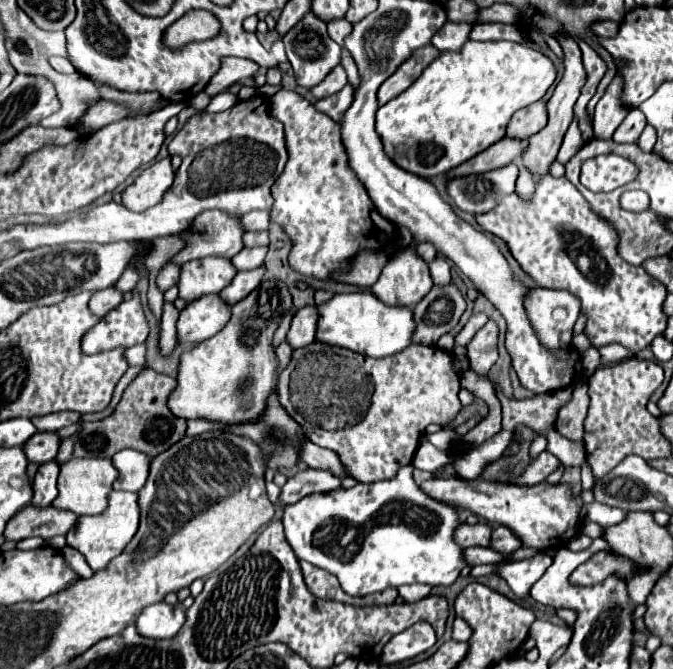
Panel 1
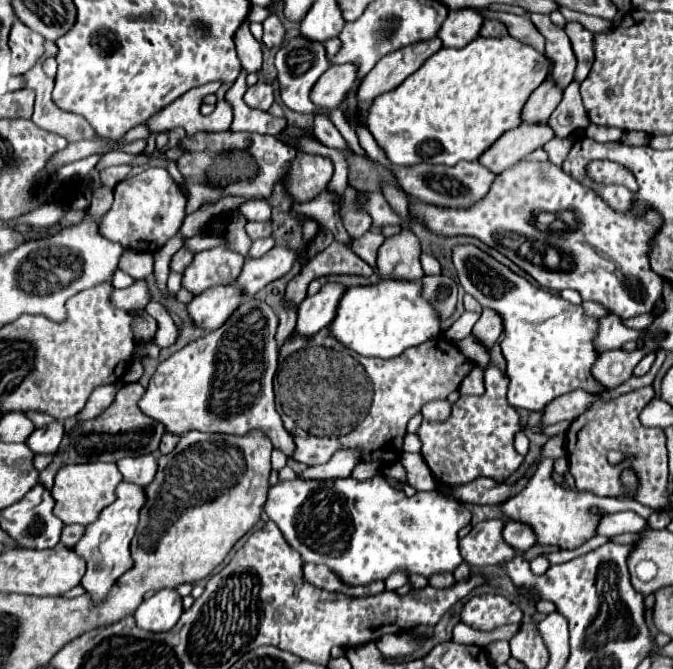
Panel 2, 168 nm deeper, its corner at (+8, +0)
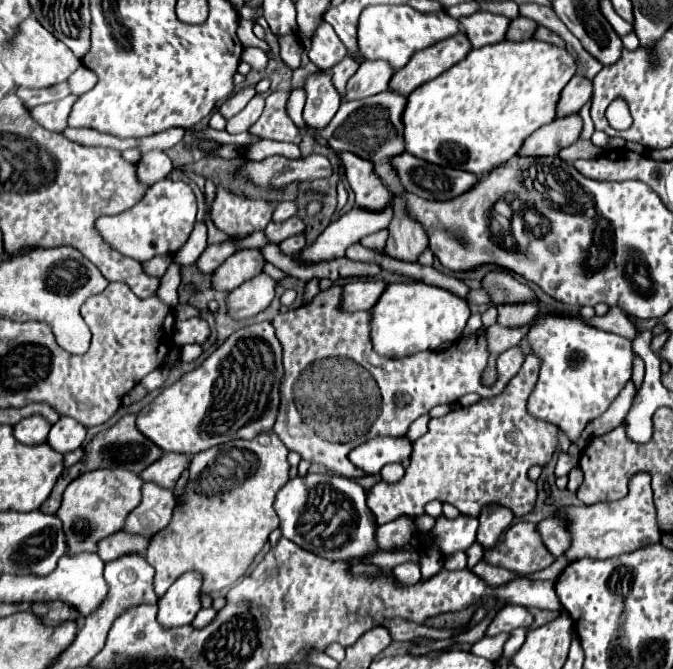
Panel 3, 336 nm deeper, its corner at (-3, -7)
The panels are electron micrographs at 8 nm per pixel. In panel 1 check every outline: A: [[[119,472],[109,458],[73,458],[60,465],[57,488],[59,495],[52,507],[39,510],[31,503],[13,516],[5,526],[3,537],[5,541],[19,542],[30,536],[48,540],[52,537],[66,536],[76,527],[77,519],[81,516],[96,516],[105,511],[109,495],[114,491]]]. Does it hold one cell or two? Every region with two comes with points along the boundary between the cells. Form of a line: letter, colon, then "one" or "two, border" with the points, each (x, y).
A: two, border (52, 507), (68, 510), (78, 516)

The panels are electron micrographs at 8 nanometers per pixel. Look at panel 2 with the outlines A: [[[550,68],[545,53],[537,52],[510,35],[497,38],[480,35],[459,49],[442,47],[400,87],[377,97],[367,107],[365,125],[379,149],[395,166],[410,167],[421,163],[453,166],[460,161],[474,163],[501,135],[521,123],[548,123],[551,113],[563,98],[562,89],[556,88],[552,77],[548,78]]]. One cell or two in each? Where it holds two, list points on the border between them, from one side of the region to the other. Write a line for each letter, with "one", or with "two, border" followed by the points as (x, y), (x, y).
A: two, border (548, 78), (523, 104), (520, 114), (522, 122)

